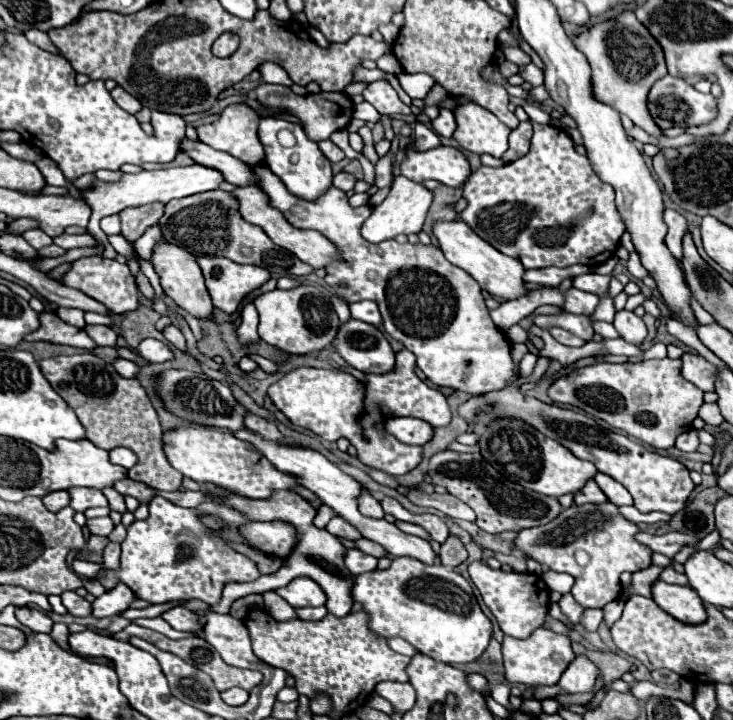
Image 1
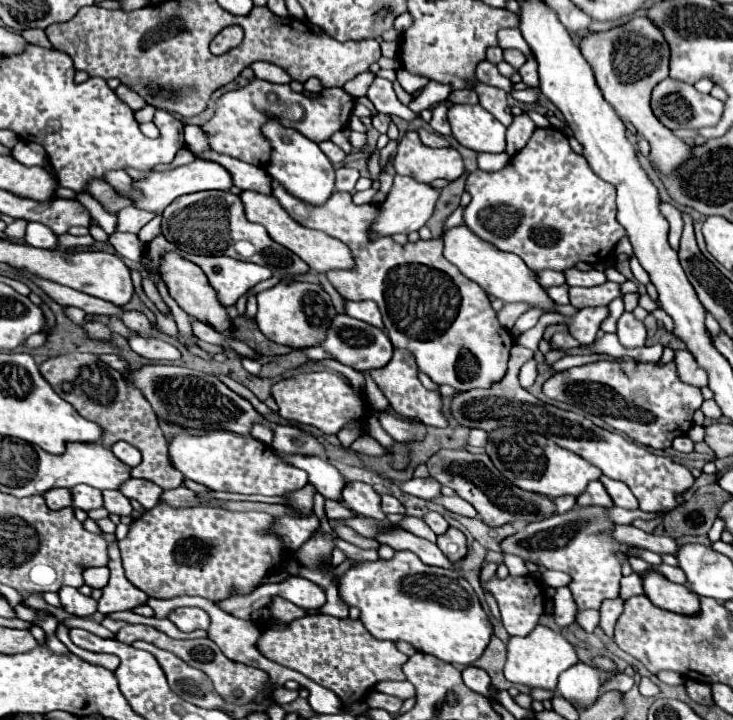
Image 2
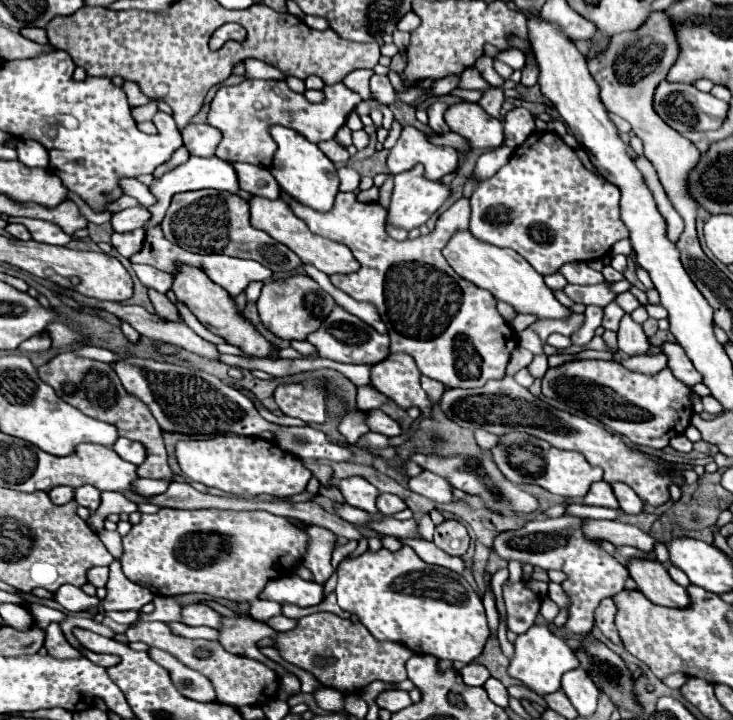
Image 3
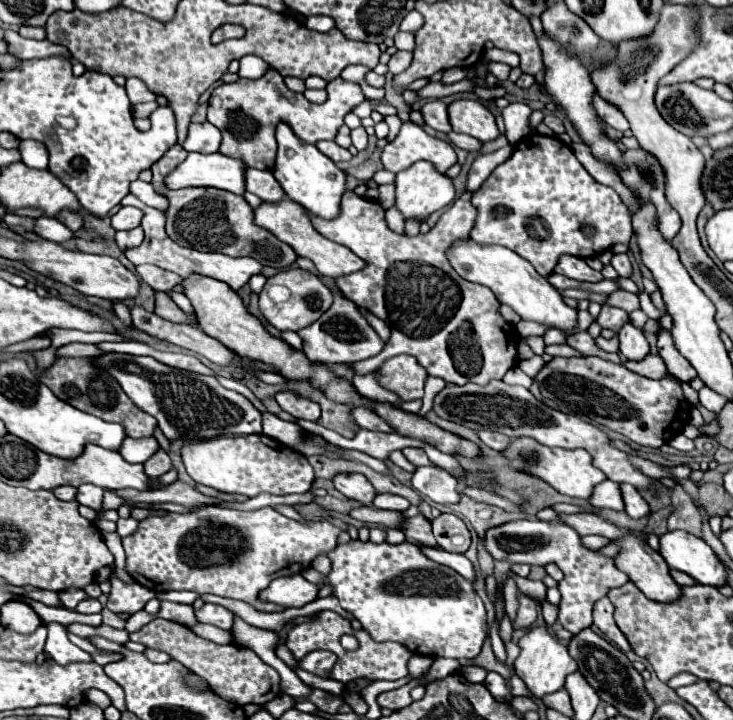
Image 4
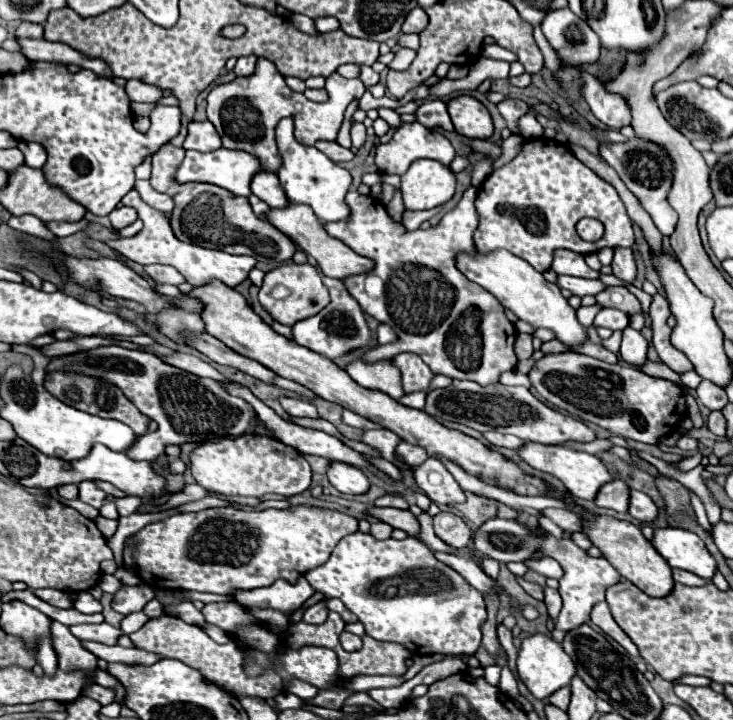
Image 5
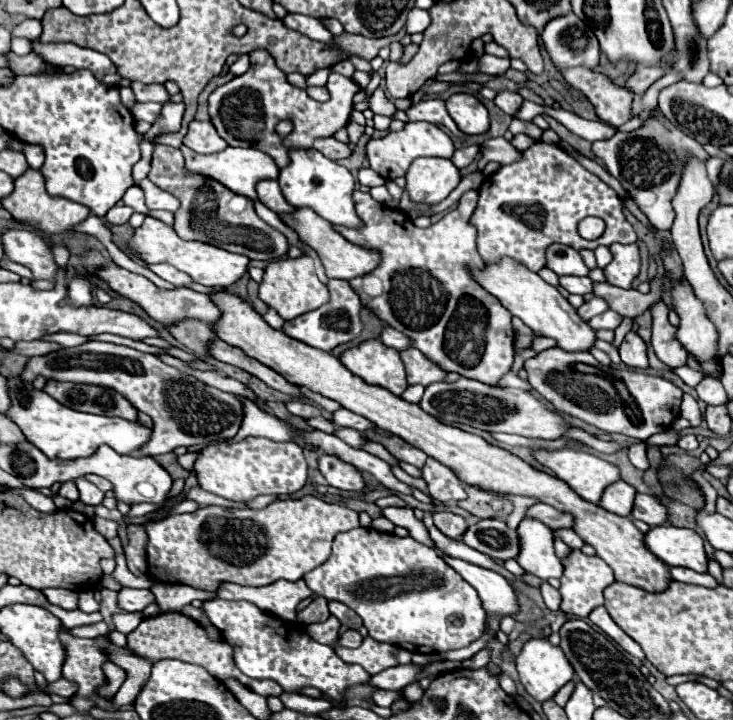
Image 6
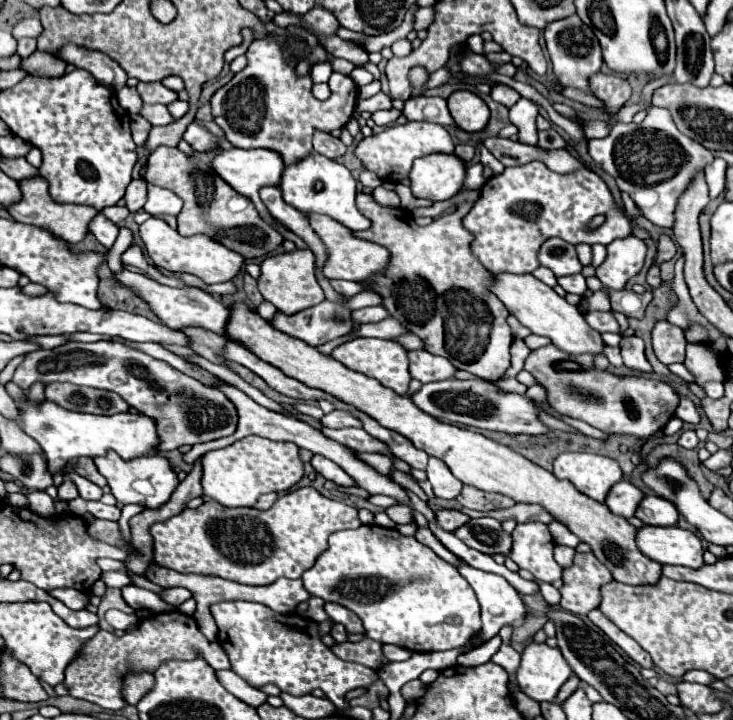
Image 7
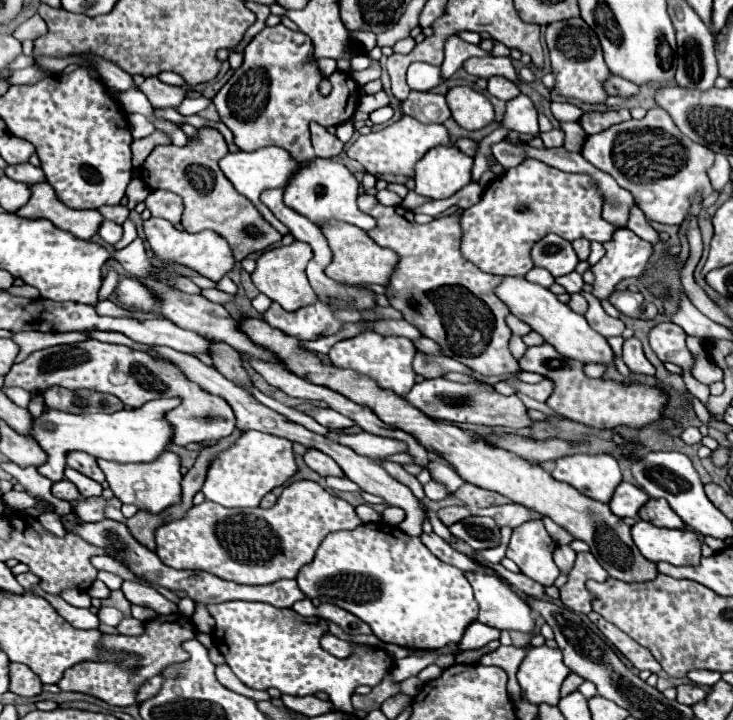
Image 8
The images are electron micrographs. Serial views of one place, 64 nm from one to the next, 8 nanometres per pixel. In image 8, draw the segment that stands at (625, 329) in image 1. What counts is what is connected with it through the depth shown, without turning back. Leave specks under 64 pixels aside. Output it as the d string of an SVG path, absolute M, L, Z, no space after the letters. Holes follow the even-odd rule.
M630 338L624 342L624 354L622 360L626 362L626 366L634 372L634 374L646 374L646 376L654 376L656 368L648 362L648 358L642 352L642 344L638 338Z

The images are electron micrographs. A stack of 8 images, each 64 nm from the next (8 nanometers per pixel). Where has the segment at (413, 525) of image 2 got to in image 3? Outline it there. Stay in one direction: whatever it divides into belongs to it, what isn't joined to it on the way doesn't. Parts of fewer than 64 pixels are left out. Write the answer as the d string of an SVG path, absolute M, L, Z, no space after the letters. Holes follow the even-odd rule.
M429 513L422 515L422 518L418 520L418 531L422 538L432 541L434 536L434 524L430 518Z

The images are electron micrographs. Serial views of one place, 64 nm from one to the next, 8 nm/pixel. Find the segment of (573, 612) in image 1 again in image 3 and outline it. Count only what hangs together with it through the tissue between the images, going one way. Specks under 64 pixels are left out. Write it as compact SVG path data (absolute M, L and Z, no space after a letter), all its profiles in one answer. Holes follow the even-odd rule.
M550 584L550 586L548 586L548 598L550 598L552 602L556 602L556 604L560 606L562 612L566 610L566 606L568 606L568 598L564 596L564 590L562 590L560 584Z

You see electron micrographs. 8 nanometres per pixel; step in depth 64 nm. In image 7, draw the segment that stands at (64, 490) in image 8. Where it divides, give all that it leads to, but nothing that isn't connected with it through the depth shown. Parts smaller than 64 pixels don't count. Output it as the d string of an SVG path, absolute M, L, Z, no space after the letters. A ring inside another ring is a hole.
M64 480L64 482L58 486L58 498L62 498L62 500L74 500L74 498L78 498L76 486L74 486L70 480Z

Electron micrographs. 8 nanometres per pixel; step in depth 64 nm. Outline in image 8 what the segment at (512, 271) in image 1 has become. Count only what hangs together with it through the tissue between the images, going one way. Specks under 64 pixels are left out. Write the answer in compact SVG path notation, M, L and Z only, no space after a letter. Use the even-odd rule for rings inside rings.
M506 278L496 288L496 296L502 302L506 302L506 306L510 308L510 312L514 316L518 316L526 324L530 324L532 330L536 330L562 356L580 360L582 364L604 364L606 368L612 368L614 366L616 354L612 352L608 340L604 336L600 336L598 332L592 332L592 328L588 328L586 318L580 316L580 314L576 314L576 312L572 312L548 288L542 288L538 284L526 282L524 278Z

